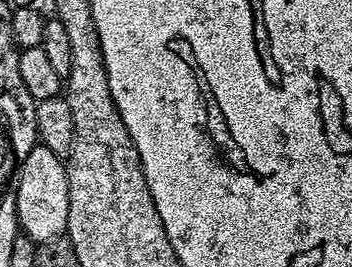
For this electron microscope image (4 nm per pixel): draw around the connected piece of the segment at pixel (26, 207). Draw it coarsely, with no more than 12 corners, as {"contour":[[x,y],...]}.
{"contour":[[43,145],[16,176],[16,222],[36,245],[68,229],[68,169]]}

